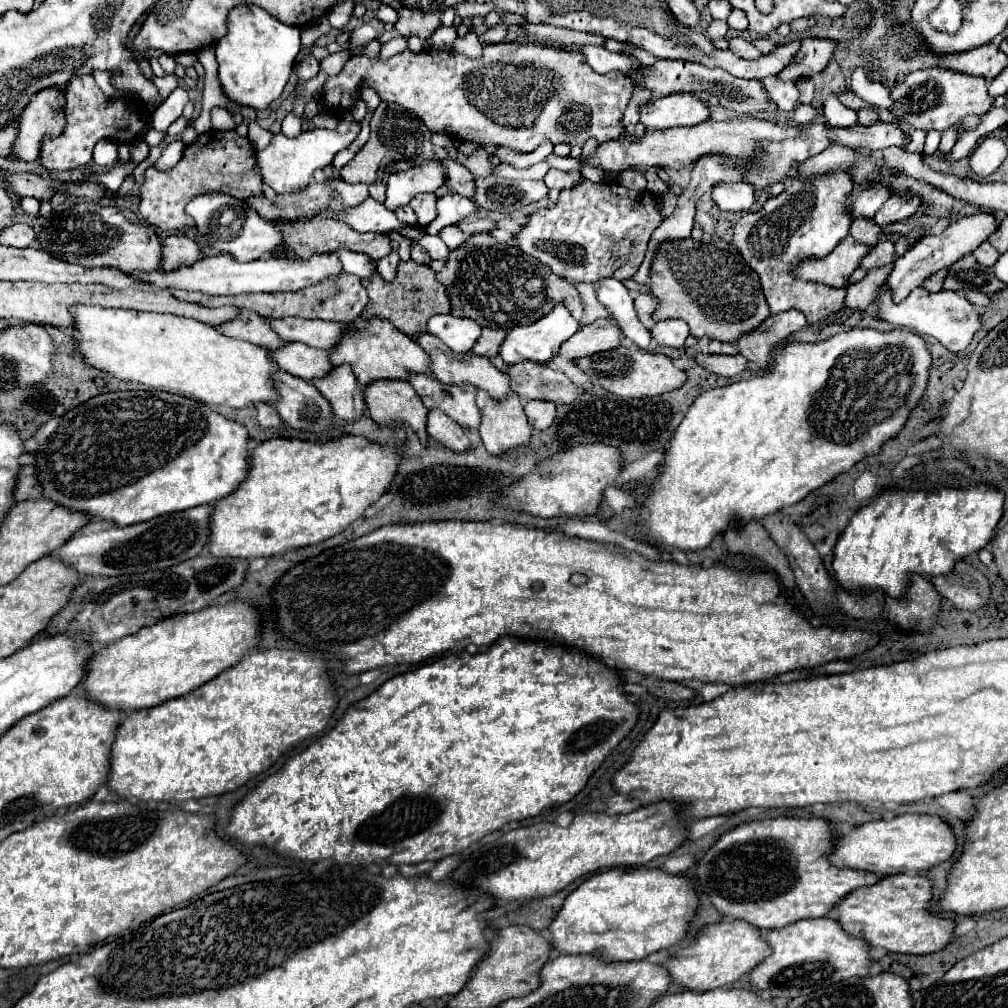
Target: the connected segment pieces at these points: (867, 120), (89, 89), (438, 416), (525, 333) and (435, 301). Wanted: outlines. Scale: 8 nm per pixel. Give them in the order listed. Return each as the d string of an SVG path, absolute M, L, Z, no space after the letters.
M862 107L862 109L856 111L856 115L858 115L858 123L864 125L864 127L870 127L872 123L878 121L878 111L876 111L876 107Z
M76 77L66 87L66 129L56 139L46 139L42 145L40 165L46 171L66 171L74 167L88 165L92 161L92 149L100 139L112 139L116 143L134 143L138 133L150 123L150 115L138 101L124 99L124 93L118 91L116 99L104 97L98 89L94 77Z
M440 409L428 411L428 435L456 453L470 447L470 439L466 437L464 429L456 421L452 421L446 413L442 413Z
M558 303L546 317L540 317L538 321L530 323L530 325L520 325L520 327L514 327L508 335L506 335L506 341L502 343L500 347L500 357L504 359L504 363L508 365L514 365L518 361L536 361L536 363L546 363L550 361L560 345L570 339L576 331L580 329L580 323L570 315L570 311Z
M400 261L394 281L384 281L380 273L372 273L368 279L362 279L362 285L368 291L368 305L362 311L364 319L380 317L390 321L396 329L416 339L420 333L426 333L426 323L432 315L448 313L448 295L446 289L436 281L436 275L430 265L420 265L416 261Z

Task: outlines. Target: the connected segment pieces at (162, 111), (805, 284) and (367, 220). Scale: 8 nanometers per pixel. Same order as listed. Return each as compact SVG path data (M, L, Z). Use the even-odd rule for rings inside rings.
M176 87L152 115L152 127L158 131L166 131L170 123L182 115L186 103L188 103L188 91L184 87Z
M848 171L818 177L798 177L788 183L784 193L770 197L760 211L744 213L736 223L732 245L758 273L772 313L798 309L806 315L808 323L818 323L844 307L846 289L832 289L823 284L794 279L788 275L788 267L810 255L828 255L848 235L852 223L852 187L854 181Z
M370 197L362 205L352 207L350 211L344 211L338 219L348 223L358 233L372 231L372 233L388 235L388 233L402 227L398 217L390 209L386 209L382 203L378 203Z

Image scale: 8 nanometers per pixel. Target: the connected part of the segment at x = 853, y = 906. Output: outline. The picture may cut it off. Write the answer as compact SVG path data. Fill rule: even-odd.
M892 875L882 877L872 887L860 887L846 895L834 909L836 919L852 937L868 941L872 947L884 947L892 953L926 955L944 949L954 939L956 923L936 917L928 911L932 899L932 881L924 875Z

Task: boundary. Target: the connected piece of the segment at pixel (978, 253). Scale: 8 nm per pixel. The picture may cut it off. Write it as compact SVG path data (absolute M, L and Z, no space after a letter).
M984 241L978 249L974 249L972 255L974 255L982 265L986 265L986 267L992 267L992 263L1000 257L1000 253L998 253L988 241Z

